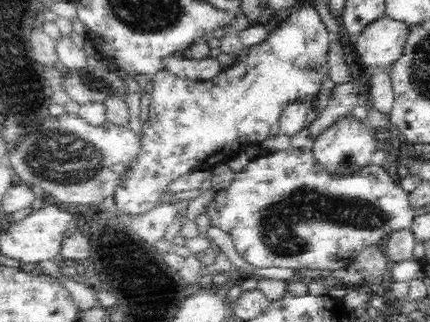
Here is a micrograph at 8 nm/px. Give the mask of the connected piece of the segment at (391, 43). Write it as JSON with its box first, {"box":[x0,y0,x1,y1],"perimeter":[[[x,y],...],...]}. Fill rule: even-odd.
{"box":[356,16,409,72],"perimeter":[[[388,16],[370,24],[356,38],[362,64],[369,69],[383,68],[390,72],[394,62],[402,58],[409,34],[409,24]]]}

